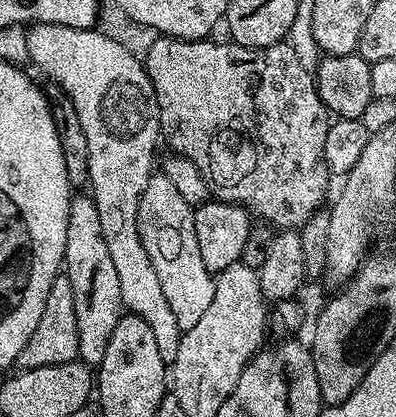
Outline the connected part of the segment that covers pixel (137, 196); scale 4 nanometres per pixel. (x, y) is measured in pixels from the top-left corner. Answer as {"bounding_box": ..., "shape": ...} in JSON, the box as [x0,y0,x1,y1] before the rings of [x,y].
{"bounding_box":[26,22,183,364],"shape":[[[37,22],[26,27],[28,38],[28,56],[30,65],[39,66],[39,70],[54,85],[60,86],[65,92],[67,101],[73,104],[73,108],[77,108],[77,120],[81,120],[81,129],[85,131],[85,144],[89,144],[89,193],[95,199],[97,204],[97,213],[101,215],[101,232],[105,236],[105,244],[109,247],[109,256],[113,256],[113,265],[117,271],[117,277],[121,283],[121,300],[124,307],[130,313],[141,316],[141,320],[145,320],[145,324],[149,324],[149,329],[153,332],[157,348],[161,352],[161,360],[168,364],[177,360],[177,344],[181,344],[181,336],[183,331],[177,324],[177,319],[173,317],[173,312],[169,308],[169,300],[165,300],[165,292],[161,289],[161,280],[157,280],[157,272],[153,268],[153,260],[149,260],[149,252],[145,252],[145,244],[141,244],[141,232],[139,231],[139,205],[141,204],[141,192],[145,192],[145,184],[149,184],[151,175],[157,166],[157,158],[155,162],[155,145],[161,142],[161,131],[159,128],[159,105],[157,104],[157,96],[153,84],[147,75],[147,67],[132,51],[132,47],[117,44],[116,40],[111,40],[109,36],[102,33],[99,28],[82,30],[81,28],[69,28],[61,24],[49,24],[48,22]]]}

